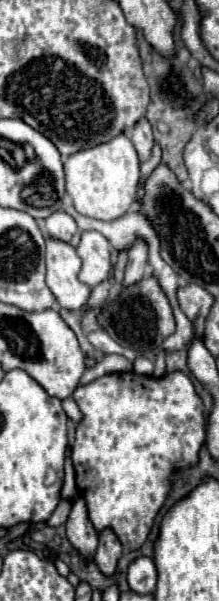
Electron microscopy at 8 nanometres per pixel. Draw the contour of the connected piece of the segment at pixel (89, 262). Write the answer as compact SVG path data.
M84 231L76 251L82 259L82 269L78 275L80 281L84 281L88 287L96 287L110 277L110 241L102 233Z

